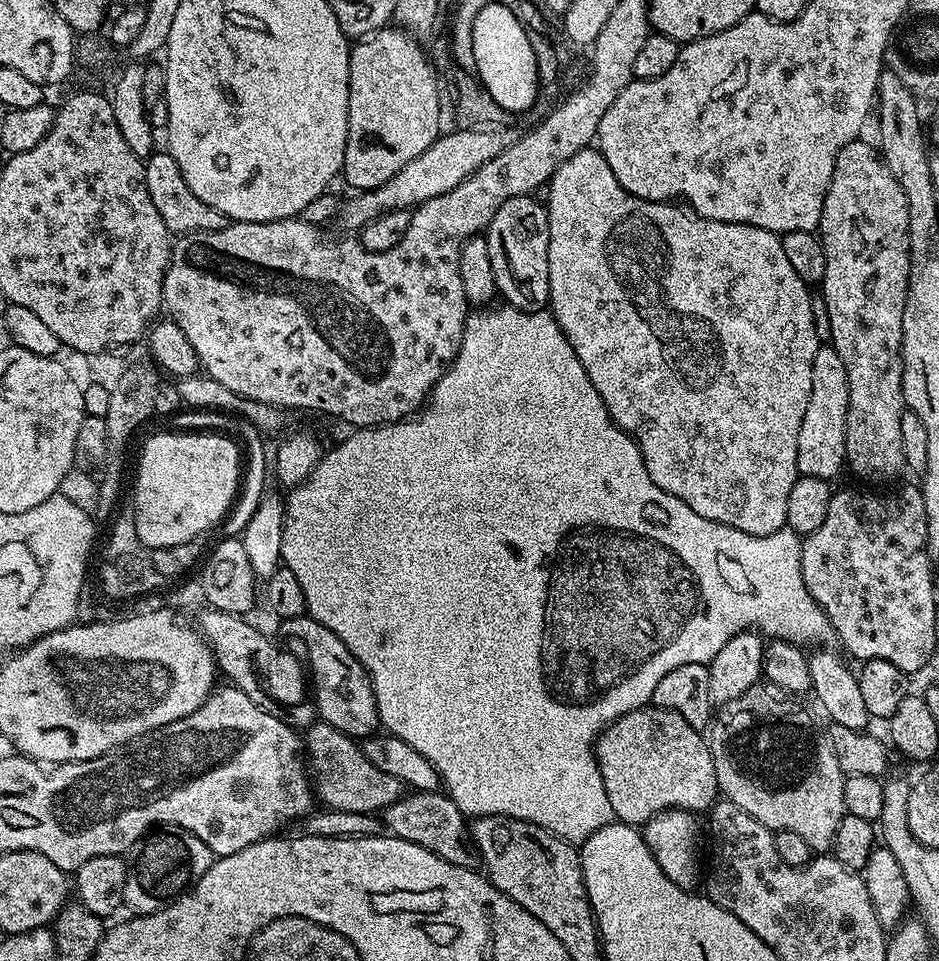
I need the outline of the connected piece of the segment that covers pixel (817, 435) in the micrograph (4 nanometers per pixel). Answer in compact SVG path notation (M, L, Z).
M821 346L814 354L814 366L810 370L810 402L806 402L806 414L802 414L802 426L798 430L796 470L799 475L832 482L840 471L845 471L846 414L849 402L846 366L842 366L838 350Z

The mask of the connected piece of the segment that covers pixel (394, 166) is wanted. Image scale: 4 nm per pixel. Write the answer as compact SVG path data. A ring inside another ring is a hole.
M385 26L365 36L351 45L350 62L350 98L348 99L348 133L346 134L346 154L342 180L352 190L367 190L390 182L410 158L418 158L426 146L441 135L440 128L440 88L436 85L438 72L429 59L429 53L420 49L421 41L413 33L405 32L399 26Z

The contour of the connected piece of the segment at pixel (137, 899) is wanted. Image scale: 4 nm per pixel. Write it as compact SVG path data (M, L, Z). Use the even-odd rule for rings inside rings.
M160 826L149 831L138 842L134 842L134 846L126 853L126 859L128 865L126 866L123 907L129 908L129 913L149 916L151 912L162 910L167 904L171 904L173 900L183 896L197 880L202 878L202 874L206 874L214 857L212 851L206 846L206 842L202 842L202 838L190 834L190 830Z

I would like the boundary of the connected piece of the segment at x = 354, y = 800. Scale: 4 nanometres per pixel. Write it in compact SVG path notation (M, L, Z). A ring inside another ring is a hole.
M313 723L303 737L302 748L315 795L325 809L346 810L350 814L380 814L405 795L405 785L398 778L390 778L390 774L378 770L378 766L366 758L363 747L345 732L334 730L334 726Z

